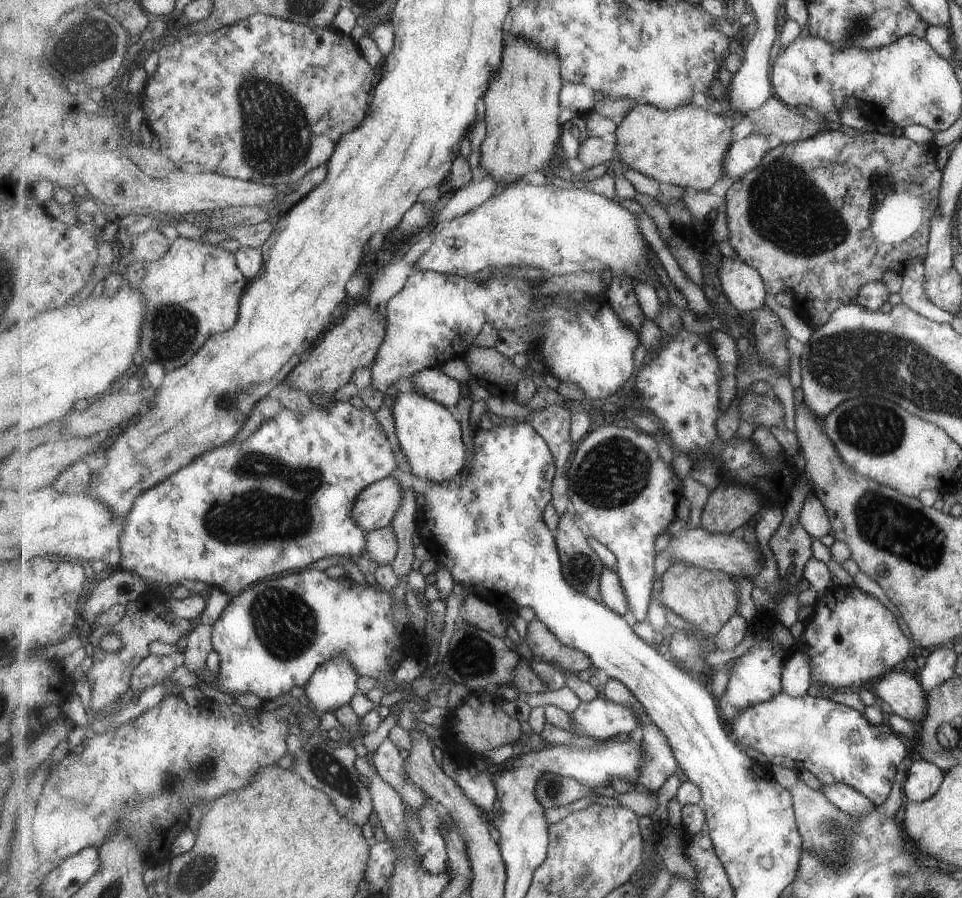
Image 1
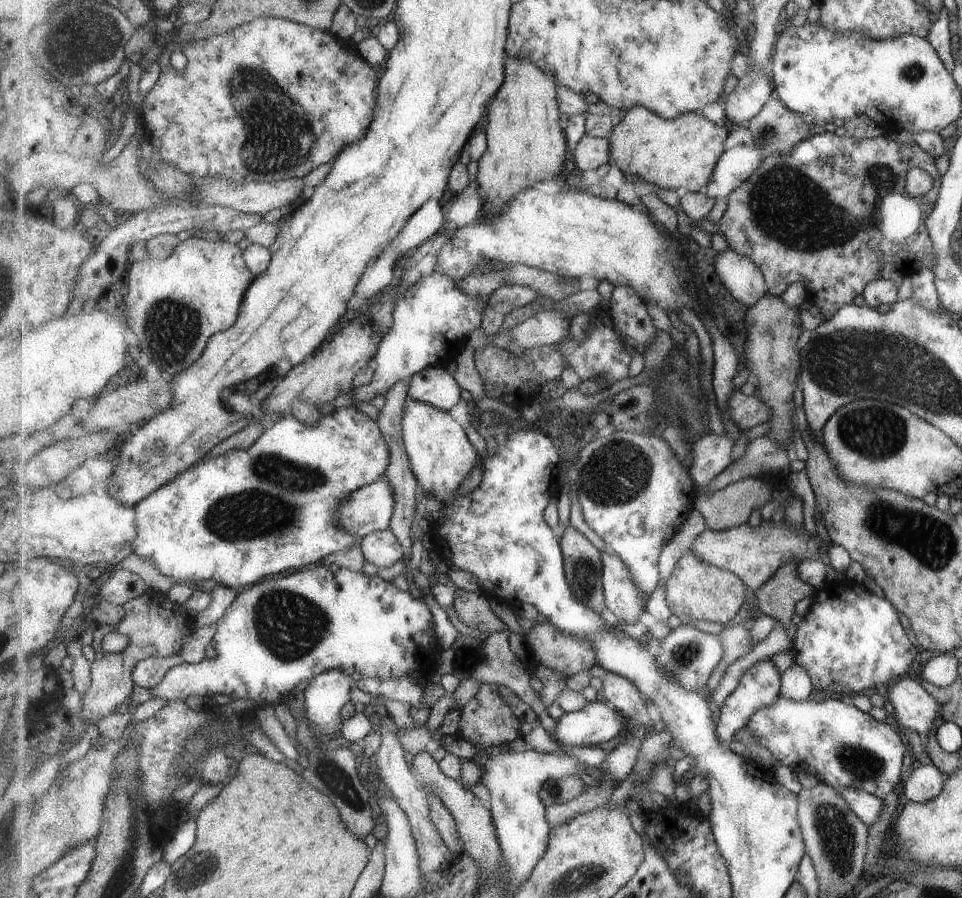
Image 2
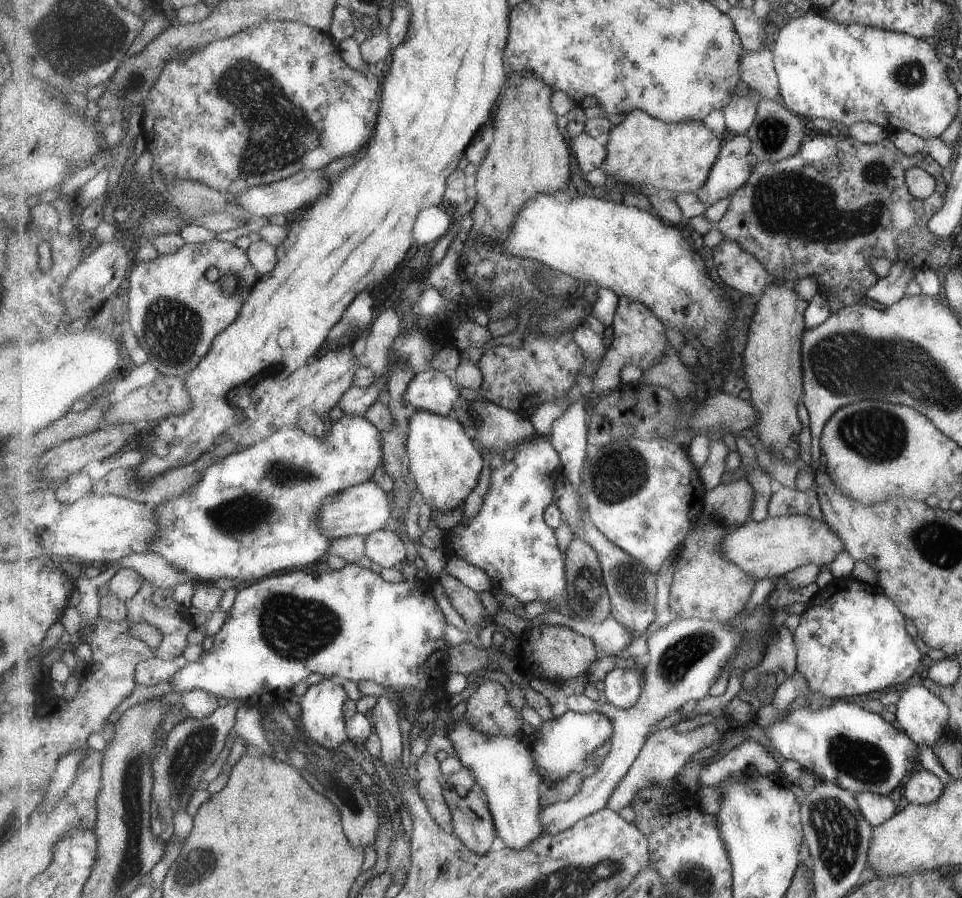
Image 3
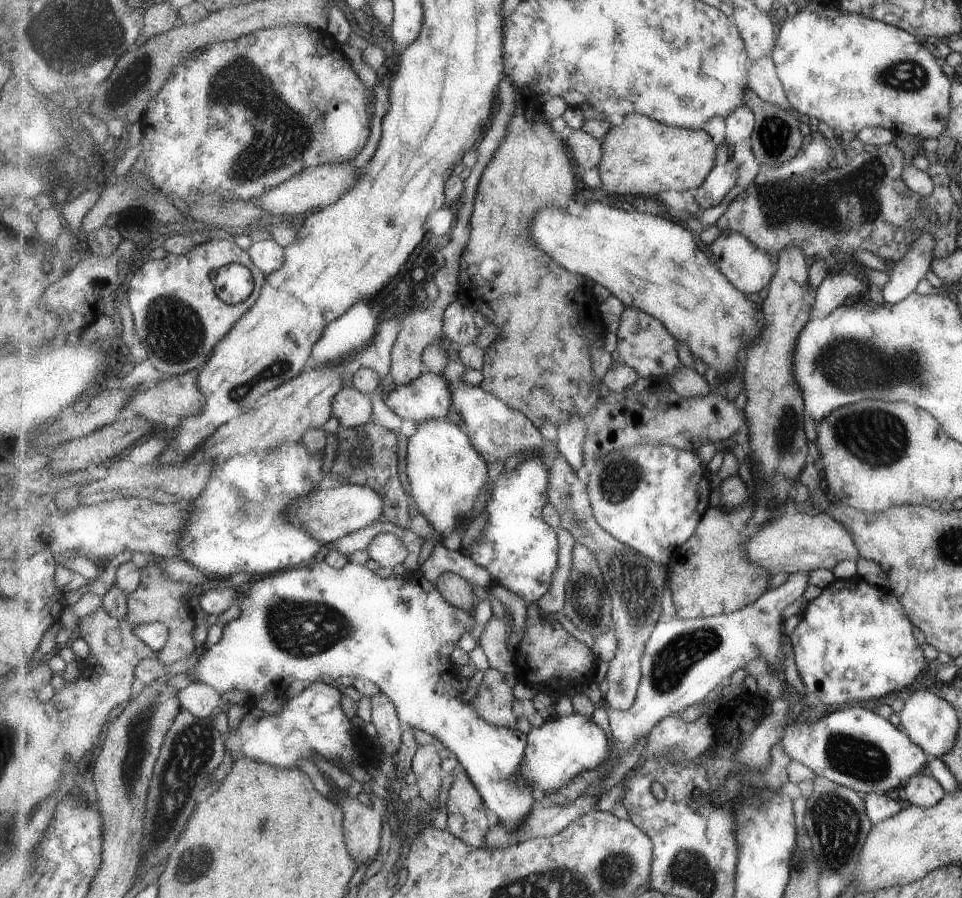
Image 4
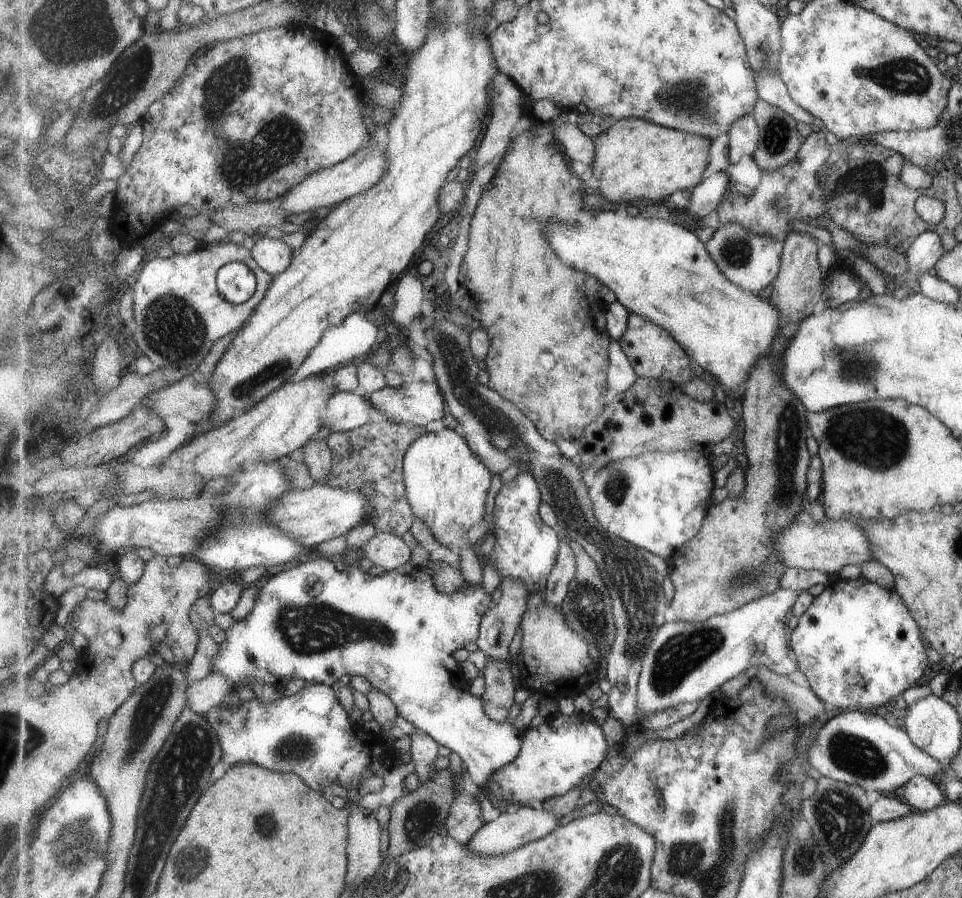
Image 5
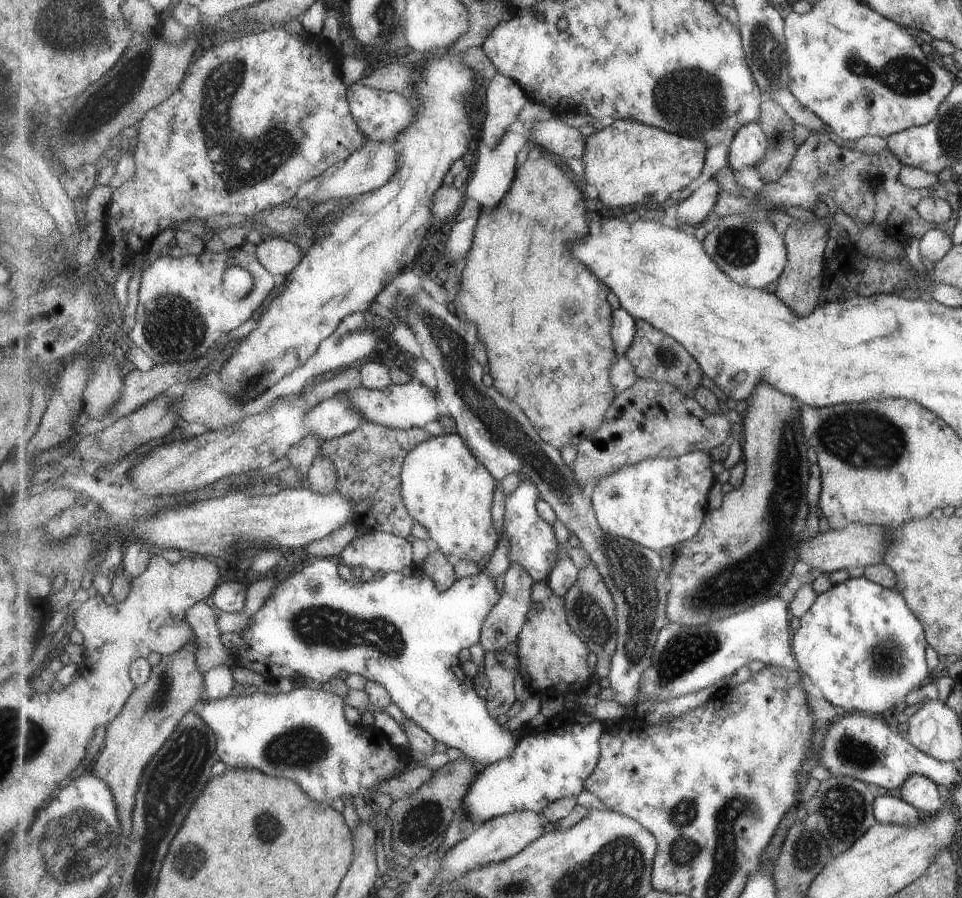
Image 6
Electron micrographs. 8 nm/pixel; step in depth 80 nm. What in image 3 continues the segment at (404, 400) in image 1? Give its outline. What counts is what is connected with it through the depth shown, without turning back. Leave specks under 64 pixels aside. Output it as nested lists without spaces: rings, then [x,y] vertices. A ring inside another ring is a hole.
[[[417,410],[410,418],[408,428],[410,469],[423,501],[431,510],[441,514],[455,510],[479,484],[481,470],[485,468],[481,450],[472,435],[467,434],[467,426],[459,418],[449,420],[434,412]]]

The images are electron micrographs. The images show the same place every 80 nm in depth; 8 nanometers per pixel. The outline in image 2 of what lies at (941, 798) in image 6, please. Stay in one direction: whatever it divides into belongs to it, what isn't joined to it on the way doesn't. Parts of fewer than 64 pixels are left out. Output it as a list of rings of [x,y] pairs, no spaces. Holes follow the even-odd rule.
[[[931,764],[909,765],[907,778],[903,784],[903,794],[911,803],[925,803],[940,795],[945,775]]]

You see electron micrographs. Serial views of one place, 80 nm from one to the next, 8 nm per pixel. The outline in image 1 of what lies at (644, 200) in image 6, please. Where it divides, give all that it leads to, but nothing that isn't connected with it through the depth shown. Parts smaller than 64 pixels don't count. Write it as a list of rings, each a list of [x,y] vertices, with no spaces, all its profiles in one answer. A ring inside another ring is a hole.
[[[702,102],[675,110],[655,104],[636,104],[618,121],[617,157],[623,167],[657,180],[661,186],[680,186],[687,191],[708,191],[725,176],[725,158],[732,147],[733,124],[709,112]]]

